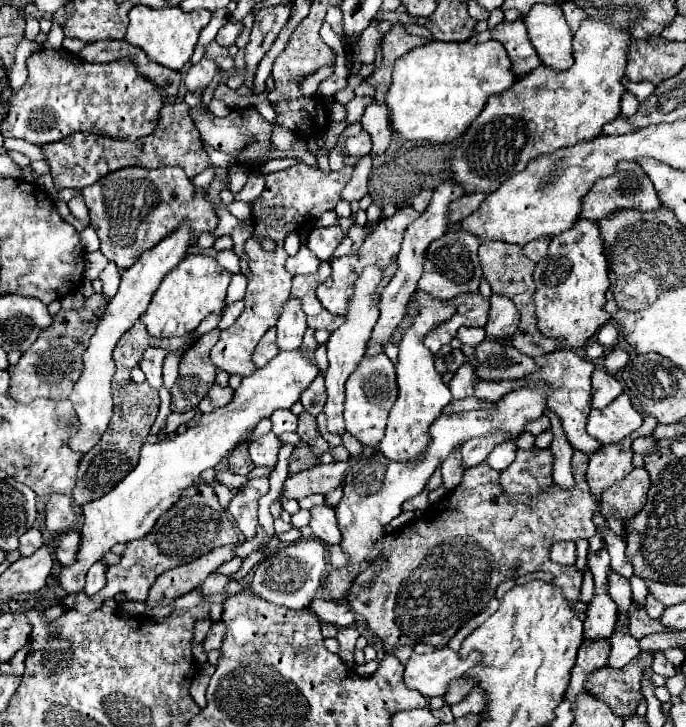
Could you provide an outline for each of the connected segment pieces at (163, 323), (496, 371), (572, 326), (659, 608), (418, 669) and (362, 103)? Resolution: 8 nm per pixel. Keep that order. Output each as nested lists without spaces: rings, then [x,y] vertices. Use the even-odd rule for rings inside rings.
[[[188,254],[168,276],[164,276],[162,284],[152,296],[148,310],[140,316],[146,324],[148,332],[156,338],[172,338],[184,336],[198,328],[198,324],[210,314],[222,314],[226,306],[226,290],[232,274],[224,270],[212,256],[208,254]]]
[[[484,340],[476,346],[480,380],[518,380],[538,366],[530,356],[518,352],[510,340]]]
[[[580,220],[568,232],[554,236],[546,258],[536,264],[534,270],[534,310],[536,324],[542,336],[560,338],[566,348],[582,348],[608,320],[604,310],[608,280],[608,260],[602,248],[602,236],[598,222]]]
[[[648,592],[648,594],[646,594],[646,604],[644,604],[644,610],[648,612],[648,616],[650,616],[650,618],[658,620],[658,618],[662,616],[662,612],[664,612],[664,604],[656,602],[656,598]]]
[[[444,648],[430,654],[412,654],[404,664],[404,684],[418,690],[426,698],[444,696],[446,686],[478,664],[478,652],[472,652],[466,660],[460,660],[458,652]]]
[[[354,98],[346,104],[346,122],[348,124],[354,124],[354,122],[360,122],[362,114],[364,114],[364,108],[372,104],[372,98]]]

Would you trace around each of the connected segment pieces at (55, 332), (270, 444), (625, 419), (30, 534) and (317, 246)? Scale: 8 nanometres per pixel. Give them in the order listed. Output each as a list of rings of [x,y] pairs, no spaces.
[[[94,294],[86,300],[84,310],[60,310],[52,318],[52,326],[46,328],[44,334],[28,348],[16,366],[8,368],[10,388],[8,396],[20,404],[28,404],[34,398],[50,398],[50,400],[66,400],[72,392],[76,380],[82,374],[82,354],[88,348],[88,340],[94,334],[98,322],[94,318],[94,310],[104,300],[102,294]]]
[[[268,432],[264,436],[256,436],[248,442],[250,458],[256,466],[274,466],[280,446],[282,446],[282,442],[278,440],[278,436],[274,432]]]
[[[620,394],[602,410],[592,410],[588,418],[588,434],[600,444],[616,444],[642,426],[640,412],[626,394]]]
[[[30,528],[26,534],[20,536],[20,548],[18,550],[22,552],[22,556],[34,554],[40,546],[42,546],[42,534],[36,528]]]
[[[330,226],[330,228],[314,228],[308,236],[308,248],[320,258],[320,260],[330,260],[334,254],[336,246],[342,242],[344,232],[340,226]]]

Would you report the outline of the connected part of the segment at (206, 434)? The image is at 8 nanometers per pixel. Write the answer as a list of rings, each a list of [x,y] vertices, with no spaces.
[[[300,350],[280,352],[264,368],[242,378],[230,404],[202,414],[196,426],[184,430],[174,440],[144,444],[138,466],[108,494],[84,506],[84,526],[80,530],[82,540],[76,560],[60,570],[60,586],[66,590],[66,594],[80,592],[84,588],[84,576],[88,568],[98,562],[102,554],[106,554],[106,550],[100,546],[108,546],[110,552],[110,548],[118,542],[132,542],[146,536],[154,528],[156,520],[180,500],[180,492],[198,480],[200,472],[214,468],[238,446],[246,432],[256,428],[262,418],[270,418],[274,410],[290,408],[294,402],[298,402],[302,390],[306,390],[316,376],[318,368],[308,364]]]

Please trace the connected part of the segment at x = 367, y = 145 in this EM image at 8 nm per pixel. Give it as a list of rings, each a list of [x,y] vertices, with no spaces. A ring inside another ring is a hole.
[[[360,132],[358,136],[354,136],[354,138],[348,138],[348,142],[346,142],[346,148],[348,148],[348,154],[350,154],[350,156],[356,156],[356,158],[362,158],[362,156],[370,154],[372,142],[370,142],[370,136],[368,136],[368,132]]]

